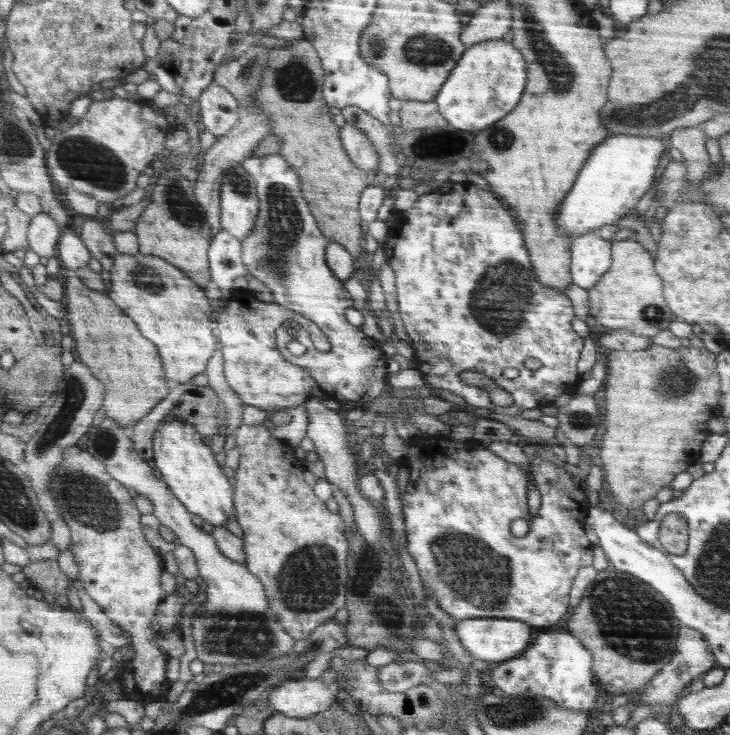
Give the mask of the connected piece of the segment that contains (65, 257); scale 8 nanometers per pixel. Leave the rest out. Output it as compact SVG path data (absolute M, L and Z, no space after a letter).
M64 228L60 235L57 250L56 257L65 269L76 271L78 268L88 266L89 251L82 243L81 234L78 235L76 231Z

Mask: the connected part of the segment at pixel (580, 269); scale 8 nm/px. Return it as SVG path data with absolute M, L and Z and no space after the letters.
M597 232L574 238L571 245L572 279L580 288L592 288L612 266L612 243Z

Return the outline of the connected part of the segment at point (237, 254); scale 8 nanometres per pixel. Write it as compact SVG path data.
M220 229L208 251L209 268L222 293L222 302L227 301L238 276L248 276L242 261L241 242L226 229Z

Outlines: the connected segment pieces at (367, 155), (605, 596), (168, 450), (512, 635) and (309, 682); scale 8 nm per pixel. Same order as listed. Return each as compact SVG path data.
M346 123L341 128L342 144L346 152L349 153L350 159L358 168L366 171L375 172L380 162L380 156L376 147L372 145L372 140L362 129Z
M608 564L596 573L563 627L594 652L594 680L607 695L626 695L654 680L673 658L677 650L674 630L681 628L672 614L669 601L657 589Z
M166 420L158 428L153 439L153 461L166 486L193 515L196 514L199 522L208 522L214 527L225 526L226 520L236 514L237 510L232 508L234 490L214 460L214 454L202 444L200 434L190 422Z
M506 617L464 619L457 622L454 631L456 631L458 641L468 650L470 656L487 662L502 663L510 660L510 658L516 659L520 652L524 652L531 645L530 638L532 638L532 625L518 619L507 619Z
M297 678L274 686L264 701L276 713L290 718L308 718L329 710L336 703L335 690L316 679Z

